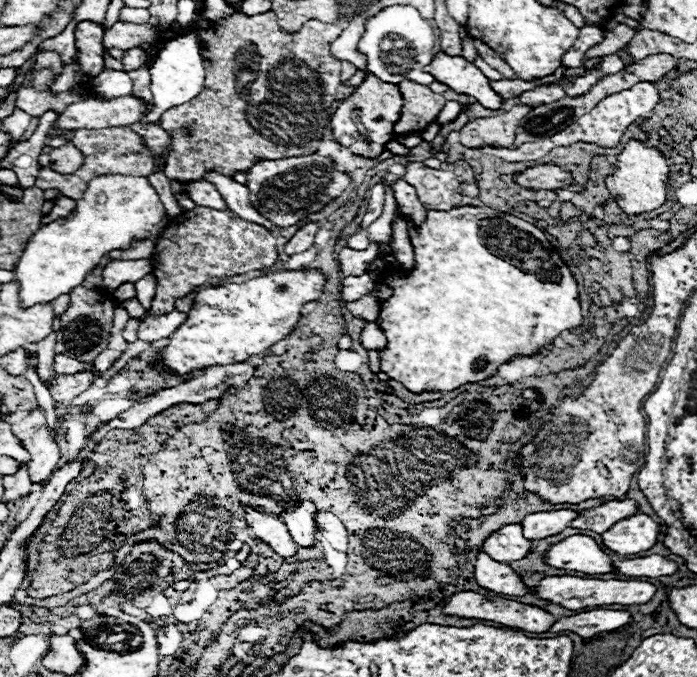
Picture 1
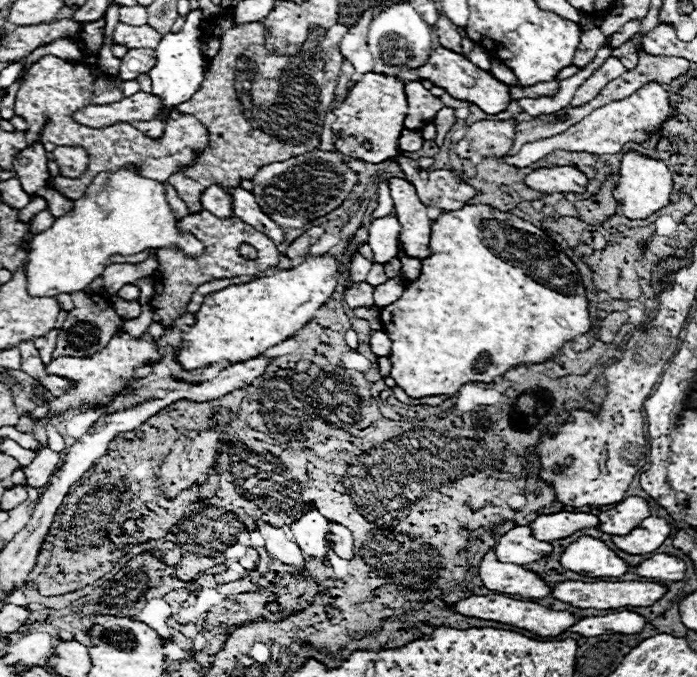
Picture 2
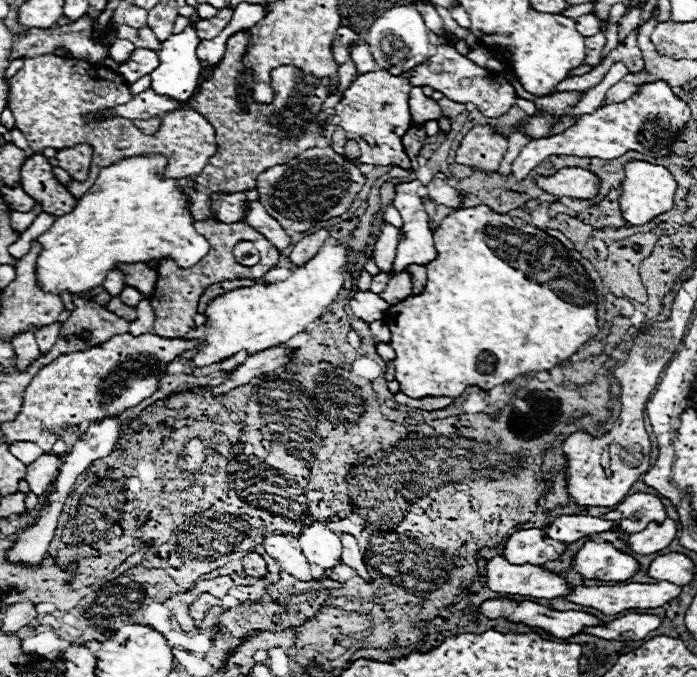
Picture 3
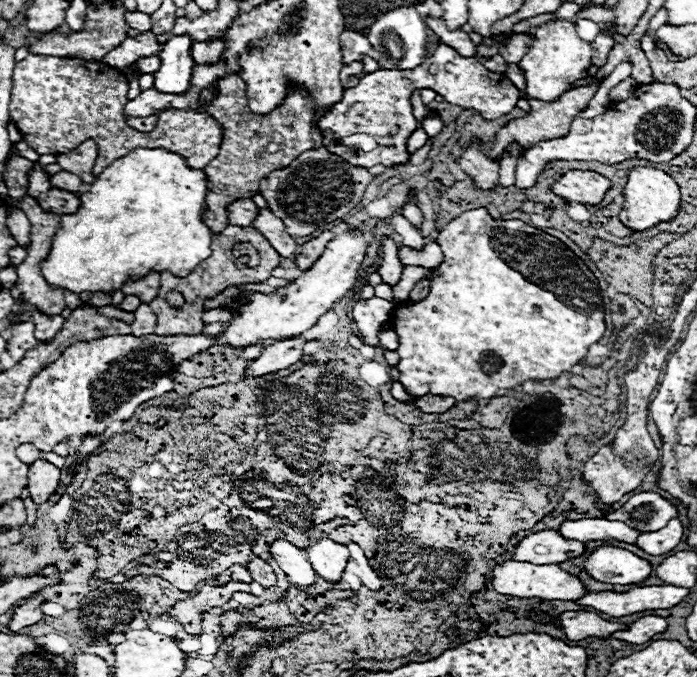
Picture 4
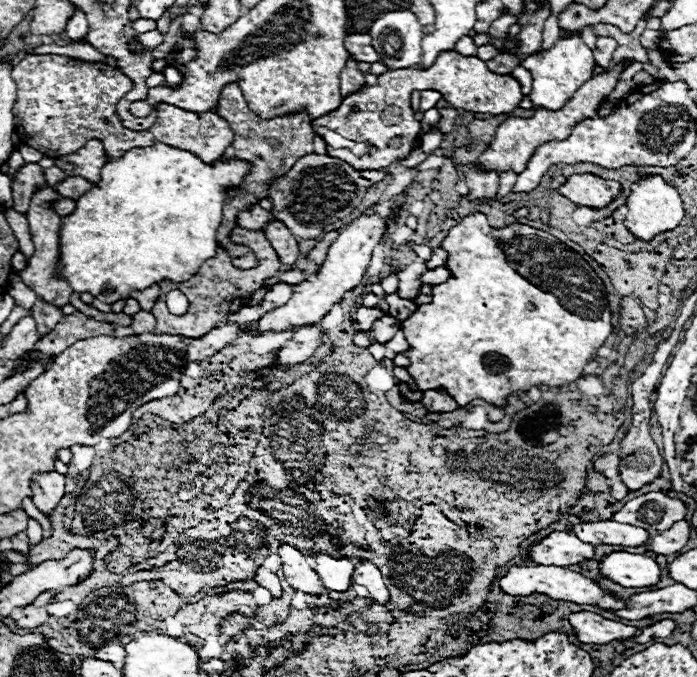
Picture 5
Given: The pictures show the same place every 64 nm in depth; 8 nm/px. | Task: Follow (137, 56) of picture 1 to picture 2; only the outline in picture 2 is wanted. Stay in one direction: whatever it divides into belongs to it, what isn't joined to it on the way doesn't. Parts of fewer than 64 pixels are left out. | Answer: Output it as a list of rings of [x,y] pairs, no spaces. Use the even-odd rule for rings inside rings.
[[[132,48],[124,58],[120,66],[120,78],[124,80],[136,80],[140,74],[150,72],[154,68],[154,50],[150,48]]]

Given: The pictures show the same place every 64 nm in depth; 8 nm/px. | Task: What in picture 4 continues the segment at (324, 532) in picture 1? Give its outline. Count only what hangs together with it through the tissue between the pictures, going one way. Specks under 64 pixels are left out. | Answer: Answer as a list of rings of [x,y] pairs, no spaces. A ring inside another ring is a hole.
[[[350,544],[348,548],[350,548],[350,564],[348,564],[348,570],[354,572],[368,590],[372,590],[372,592],[382,590],[382,580],[376,574],[376,570],[368,564],[368,558],[362,554],[362,550],[356,544]]]

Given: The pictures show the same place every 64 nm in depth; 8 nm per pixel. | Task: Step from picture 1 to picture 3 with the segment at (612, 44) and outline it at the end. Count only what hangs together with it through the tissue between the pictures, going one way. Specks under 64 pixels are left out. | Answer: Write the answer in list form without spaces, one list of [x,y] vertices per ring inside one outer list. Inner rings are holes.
[[[636,4],[636,6],[628,6],[624,16],[622,16],[622,22],[620,22],[620,30],[618,30],[618,36],[620,40],[624,40],[632,30],[636,30],[636,26],[640,24],[640,14],[642,14],[642,4]]]

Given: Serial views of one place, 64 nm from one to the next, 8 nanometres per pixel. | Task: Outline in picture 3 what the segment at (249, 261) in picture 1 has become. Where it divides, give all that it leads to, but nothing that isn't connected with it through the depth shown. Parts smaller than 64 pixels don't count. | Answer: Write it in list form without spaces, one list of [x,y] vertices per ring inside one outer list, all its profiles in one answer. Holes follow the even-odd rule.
[[[208,220],[208,222],[194,222],[194,226],[210,242],[208,256],[204,256],[194,268],[188,268],[188,270],[178,270],[172,260],[166,260],[166,262],[162,262],[158,266],[158,288],[156,288],[156,294],[150,298],[150,304],[152,304],[152,310],[156,314],[154,334],[158,334],[162,338],[186,336],[188,332],[192,332],[192,326],[196,328],[194,316],[198,314],[198,300],[200,300],[200,296],[204,294],[204,290],[208,286],[224,282],[224,280],[264,278],[264,274],[280,262],[280,252],[260,232],[256,232],[252,226],[248,226],[244,222],[224,224],[224,222]],[[234,240],[250,240],[250,242],[254,242],[254,246],[260,252],[260,262],[256,266],[252,266],[252,268],[240,266],[238,262],[234,262],[234,256],[232,256]]]

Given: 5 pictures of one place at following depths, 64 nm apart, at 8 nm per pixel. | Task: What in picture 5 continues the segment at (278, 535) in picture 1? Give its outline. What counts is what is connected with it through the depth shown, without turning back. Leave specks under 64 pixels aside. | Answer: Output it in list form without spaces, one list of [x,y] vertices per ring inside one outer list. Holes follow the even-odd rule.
[[[282,544],[278,548],[278,556],[282,558],[282,564],[284,564],[286,582],[294,590],[302,590],[310,596],[320,596],[324,592],[324,584],[322,584],[320,576],[316,574],[316,570],[312,570],[310,560],[300,550],[296,550],[288,544]]]

